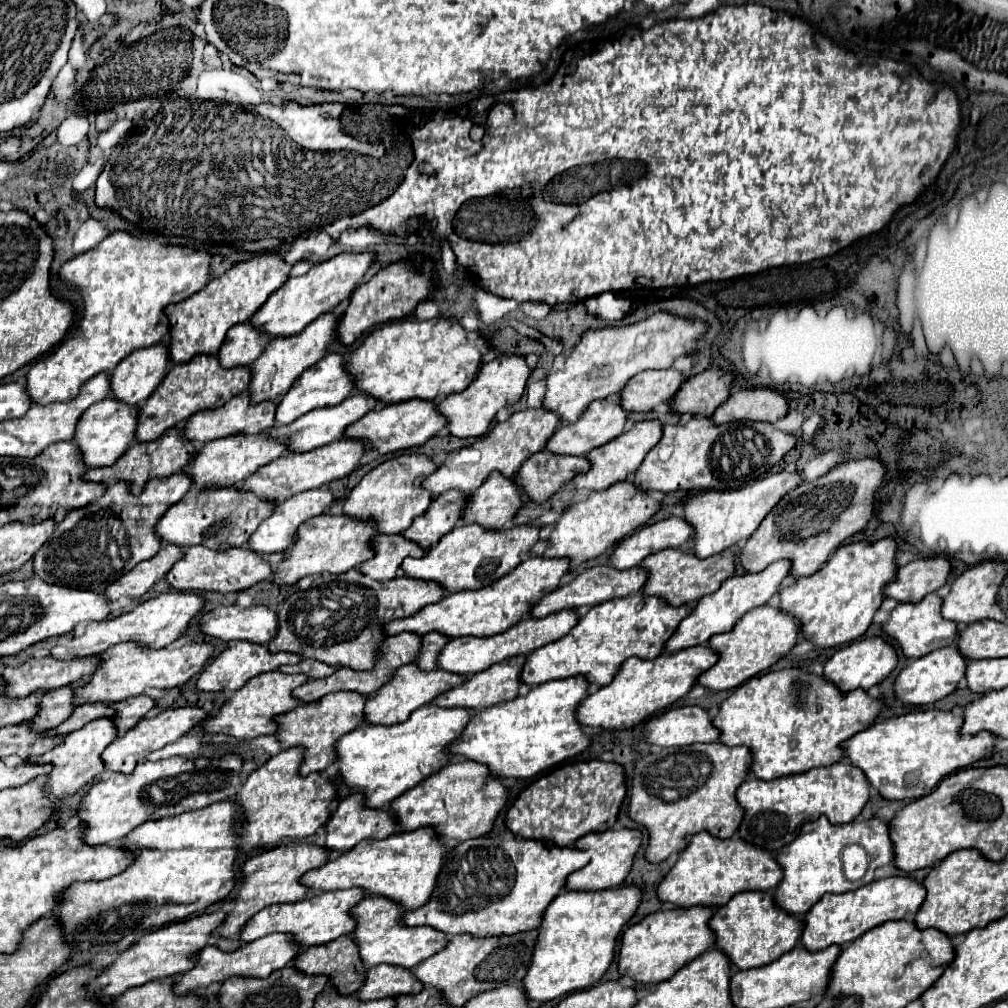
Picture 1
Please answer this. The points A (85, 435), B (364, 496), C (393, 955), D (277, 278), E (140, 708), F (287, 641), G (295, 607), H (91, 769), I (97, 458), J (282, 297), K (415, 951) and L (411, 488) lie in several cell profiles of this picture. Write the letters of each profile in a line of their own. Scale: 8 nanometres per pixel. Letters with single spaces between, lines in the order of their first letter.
A I
B L
C K
D
E
F G
H
J

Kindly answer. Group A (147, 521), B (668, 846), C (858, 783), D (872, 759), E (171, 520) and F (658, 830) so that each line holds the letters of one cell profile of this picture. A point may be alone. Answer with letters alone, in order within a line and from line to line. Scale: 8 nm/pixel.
A
B F
C
D
E

